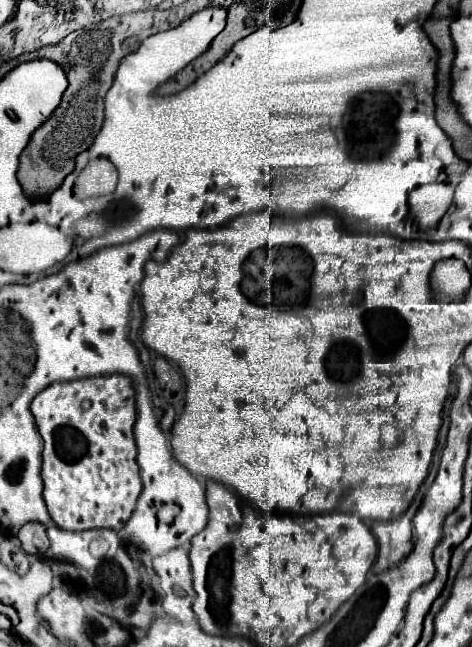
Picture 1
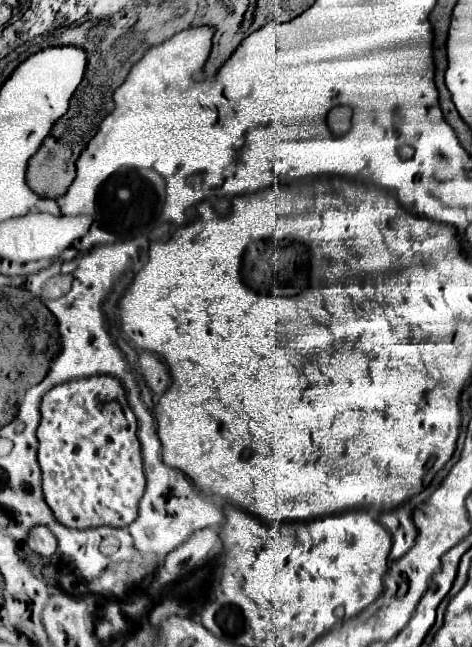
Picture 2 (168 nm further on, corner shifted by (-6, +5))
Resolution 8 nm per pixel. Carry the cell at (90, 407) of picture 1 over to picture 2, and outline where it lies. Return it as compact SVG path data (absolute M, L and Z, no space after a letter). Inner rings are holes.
M92 376L92 378L78 378L78 380L70 380L64 384L54 386L52 390L48 390L42 398L40 404L40 412L42 412L42 422L38 426L38 440L40 440L40 448L38 448L38 462L42 468L42 488L44 488L44 498L46 504L52 508L56 520L68 528L92 528L92 526L114 526L114 528L126 528L134 522L136 518L136 510L138 510L138 502L144 494L144 472L142 472L142 454L140 454L140 440L136 436L136 416L128 406L126 400L126 392L120 384L120 380L116 380L114 376Z

